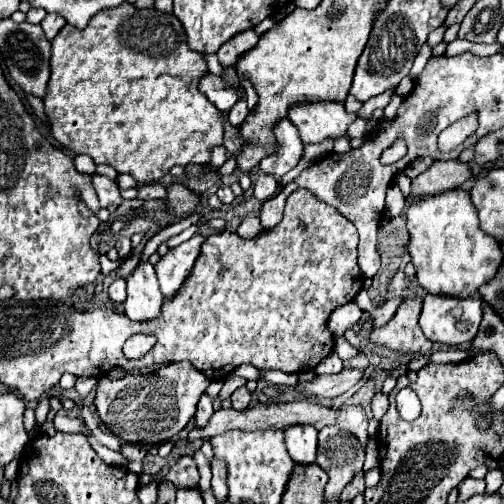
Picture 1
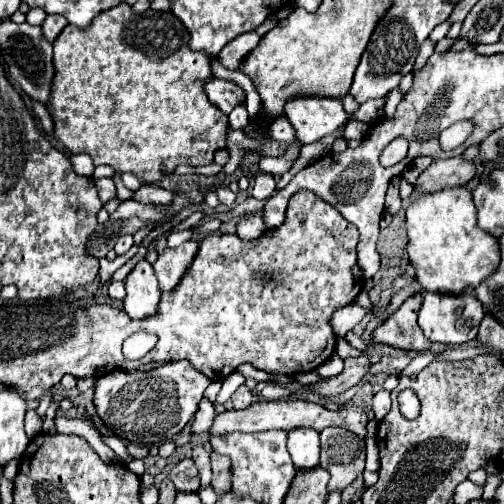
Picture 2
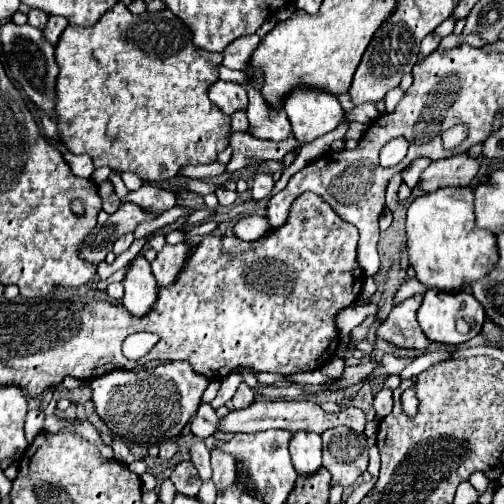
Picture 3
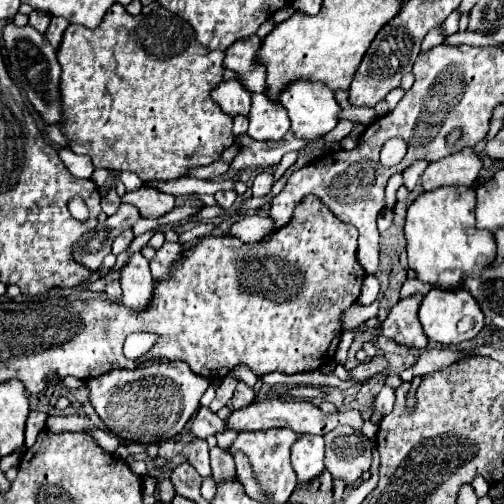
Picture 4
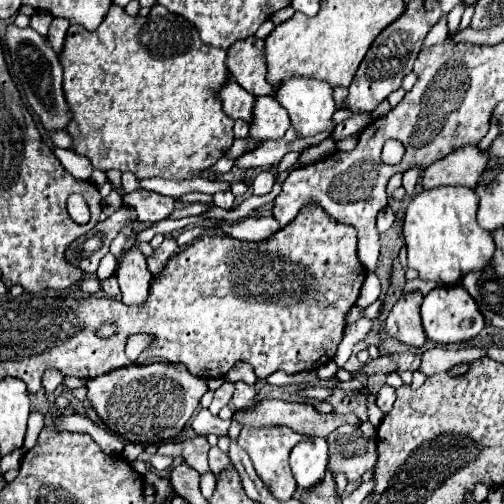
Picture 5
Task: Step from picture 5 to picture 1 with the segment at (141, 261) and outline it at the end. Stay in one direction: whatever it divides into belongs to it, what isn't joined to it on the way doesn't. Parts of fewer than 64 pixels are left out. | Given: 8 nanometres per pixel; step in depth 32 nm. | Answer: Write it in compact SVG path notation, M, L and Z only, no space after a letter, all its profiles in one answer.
M142 262L126 278L128 298L124 302L124 312L130 320L152 320L160 316L162 310L162 292L156 280L154 266Z

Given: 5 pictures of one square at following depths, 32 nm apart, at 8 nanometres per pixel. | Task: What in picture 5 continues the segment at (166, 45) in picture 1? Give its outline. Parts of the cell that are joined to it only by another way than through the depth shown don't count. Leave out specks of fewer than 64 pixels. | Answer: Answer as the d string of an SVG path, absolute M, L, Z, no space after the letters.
M112 6L106 14L106 18L102 20L102 24L90 32L86 28L80 26L70 26L68 36L66 36L66 44L64 44L64 52L60 56L62 68L64 68L64 94L66 94L66 102L70 106L70 110L74 112L72 122L68 124L68 132L72 136L72 144L74 150L86 158L90 158L92 166L98 170L120 170L120 172L132 172L136 178L166 178L166 180L190 180L190 178L198 178L204 170L212 168L216 164L218 158L224 156L224 152L232 146L234 142L234 120L228 118L222 110L222 102L218 98L220 88L230 80L230 72L226 66L226 52L218 50L218 48L208 48L208 44L204 44L196 32L194 24L188 24L188 20L184 20L182 16L176 16L172 12L168 12L164 6L152 6L150 14L146 18L140 16L128 16L124 12L124 8L120 6Z

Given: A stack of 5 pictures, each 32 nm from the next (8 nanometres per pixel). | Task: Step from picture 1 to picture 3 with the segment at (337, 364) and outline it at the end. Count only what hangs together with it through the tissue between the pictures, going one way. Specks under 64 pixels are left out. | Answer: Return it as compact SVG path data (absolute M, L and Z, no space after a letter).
M332 358L328 364L324 364L322 368L322 374L326 374L326 376L334 376L334 378L340 378L342 374L344 374L344 362L340 360L340 358Z

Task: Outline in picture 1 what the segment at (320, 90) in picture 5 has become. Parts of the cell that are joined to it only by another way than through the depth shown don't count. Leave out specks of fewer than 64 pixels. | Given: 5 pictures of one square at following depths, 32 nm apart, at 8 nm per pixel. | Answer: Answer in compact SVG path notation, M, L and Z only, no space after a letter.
M296 102L288 108L288 120L298 128L304 144L314 144L344 136L356 114L348 114L342 102Z

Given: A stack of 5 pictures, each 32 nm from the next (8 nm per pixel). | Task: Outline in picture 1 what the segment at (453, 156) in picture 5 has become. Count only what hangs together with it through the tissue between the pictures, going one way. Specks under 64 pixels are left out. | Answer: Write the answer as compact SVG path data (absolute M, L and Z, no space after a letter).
M460 160L434 162L426 172L412 180L412 196L430 196L462 186L472 176L468 164Z

